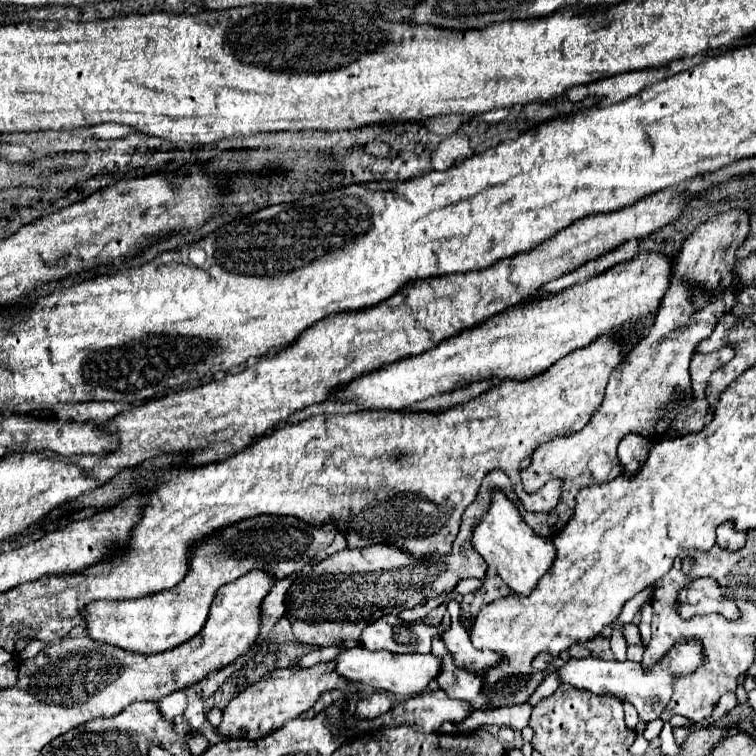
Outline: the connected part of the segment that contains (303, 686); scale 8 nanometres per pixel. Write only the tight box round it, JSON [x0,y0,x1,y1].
[216,662,356,740]

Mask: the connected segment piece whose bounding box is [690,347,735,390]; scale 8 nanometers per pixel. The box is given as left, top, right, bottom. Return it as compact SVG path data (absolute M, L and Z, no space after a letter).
M724 347L714 354L694 354L696 356L696 362L694 362L694 356L692 356L692 364L690 364L690 374L692 374L692 384L694 384L694 390L706 390L708 386L708 378L714 370L718 370L720 366L724 366L728 360L731 360L735 355L735 352L730 347Z

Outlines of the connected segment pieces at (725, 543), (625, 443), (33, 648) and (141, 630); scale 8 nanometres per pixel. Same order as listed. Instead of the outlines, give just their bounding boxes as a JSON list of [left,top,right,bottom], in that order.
[[718,522,746,550],[618,434,650,474],[20,640,46,660],[82,516,338,656]]

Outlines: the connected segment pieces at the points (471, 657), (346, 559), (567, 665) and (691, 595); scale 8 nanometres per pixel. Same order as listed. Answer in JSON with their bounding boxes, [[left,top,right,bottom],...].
[[444,602,500,672],[286,482,486,648],[534,640,704,720],[678,578,740,618]]

